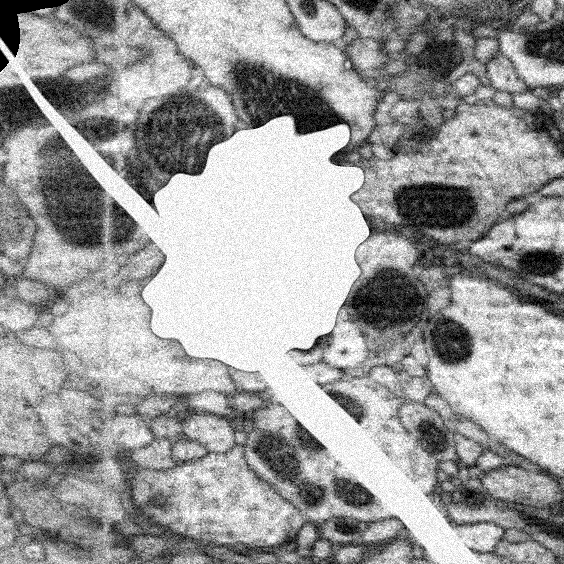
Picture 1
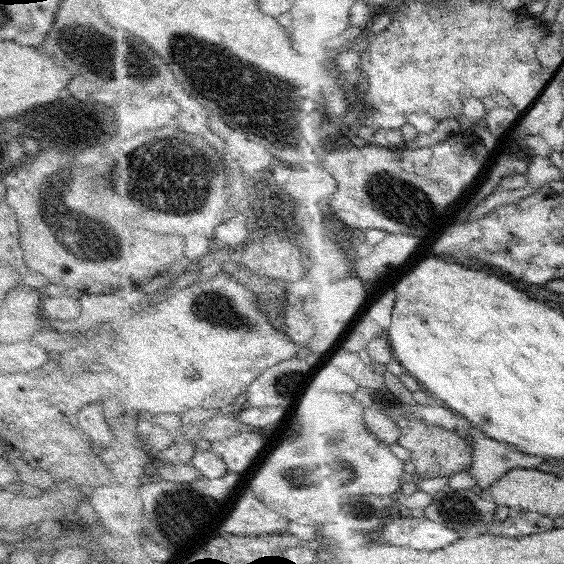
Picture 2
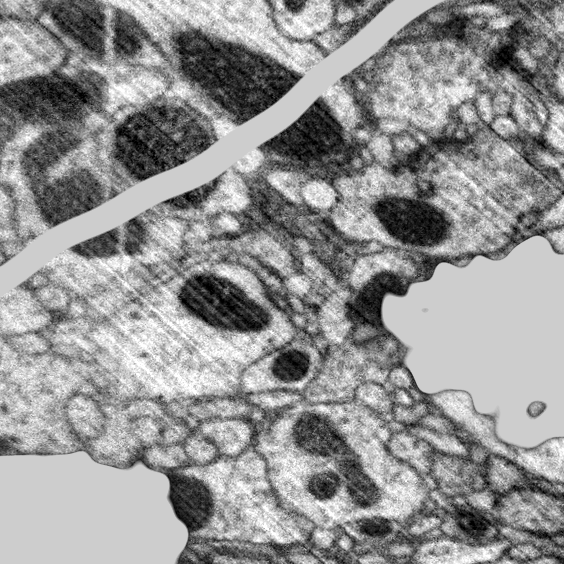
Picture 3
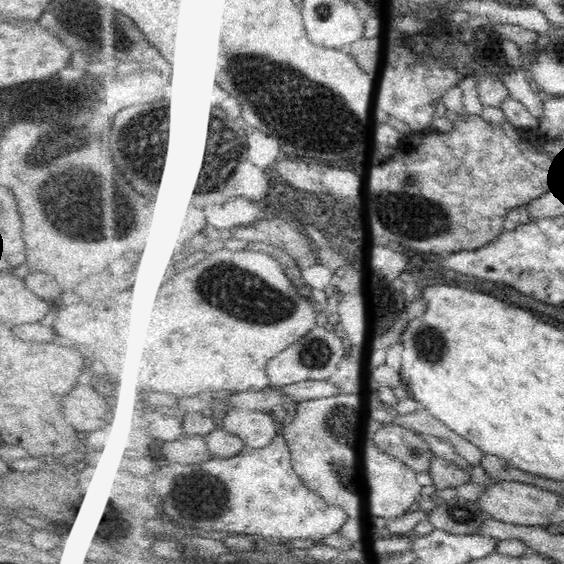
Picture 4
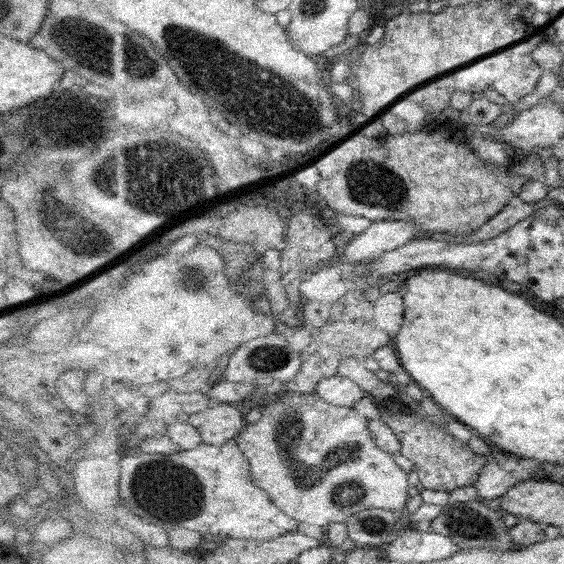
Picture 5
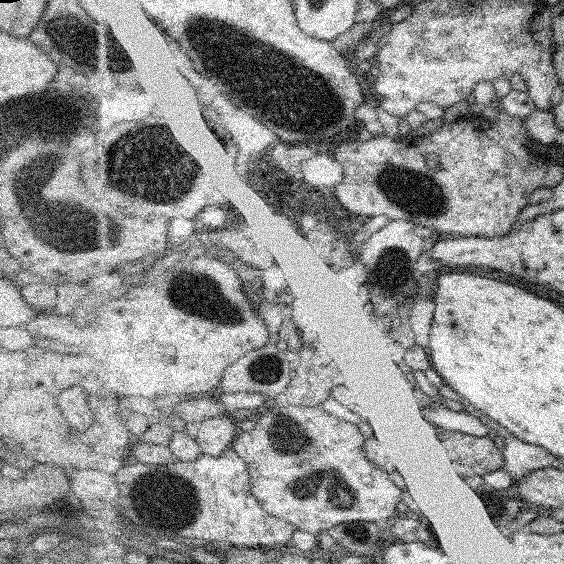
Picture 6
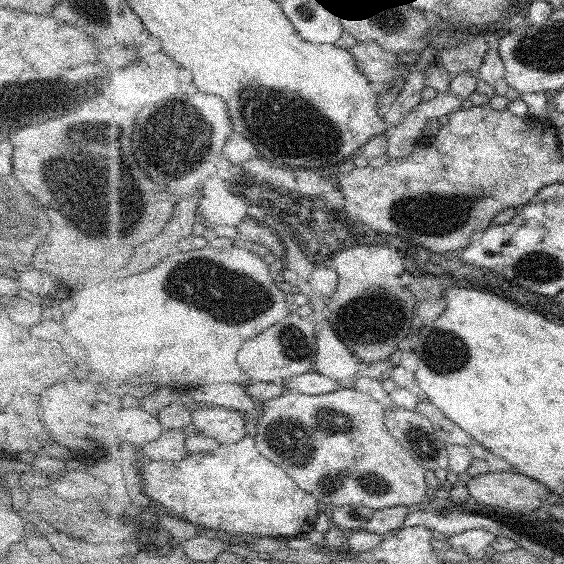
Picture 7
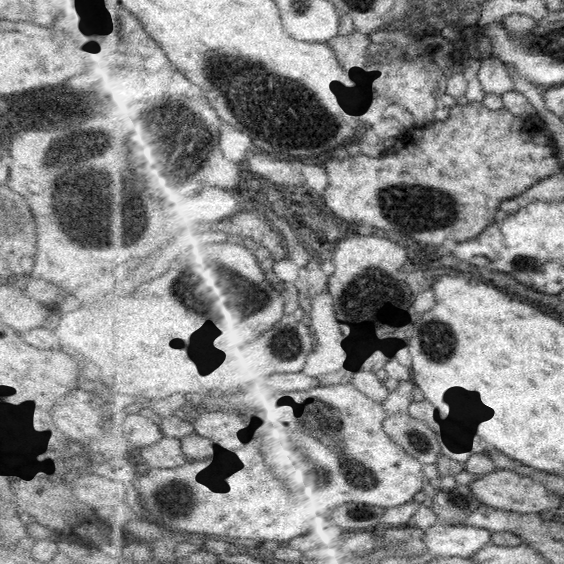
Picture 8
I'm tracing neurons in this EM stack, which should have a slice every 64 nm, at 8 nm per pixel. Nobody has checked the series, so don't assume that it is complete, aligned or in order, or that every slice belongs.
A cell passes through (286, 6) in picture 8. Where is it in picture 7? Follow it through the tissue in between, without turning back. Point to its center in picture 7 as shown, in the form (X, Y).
(318, 24)

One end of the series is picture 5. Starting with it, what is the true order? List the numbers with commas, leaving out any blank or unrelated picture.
5, 2, 6, 3, 4, 8, 1, 7

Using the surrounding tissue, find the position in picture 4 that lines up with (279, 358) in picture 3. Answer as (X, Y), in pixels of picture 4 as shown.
(301, 350)

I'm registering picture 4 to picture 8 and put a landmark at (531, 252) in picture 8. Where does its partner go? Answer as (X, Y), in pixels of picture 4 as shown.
(534, 262)

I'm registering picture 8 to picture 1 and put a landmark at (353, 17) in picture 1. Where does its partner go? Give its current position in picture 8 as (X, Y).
(348, 14)

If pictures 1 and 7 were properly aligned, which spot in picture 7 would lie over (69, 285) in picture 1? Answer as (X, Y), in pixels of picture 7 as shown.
(76, 279)

